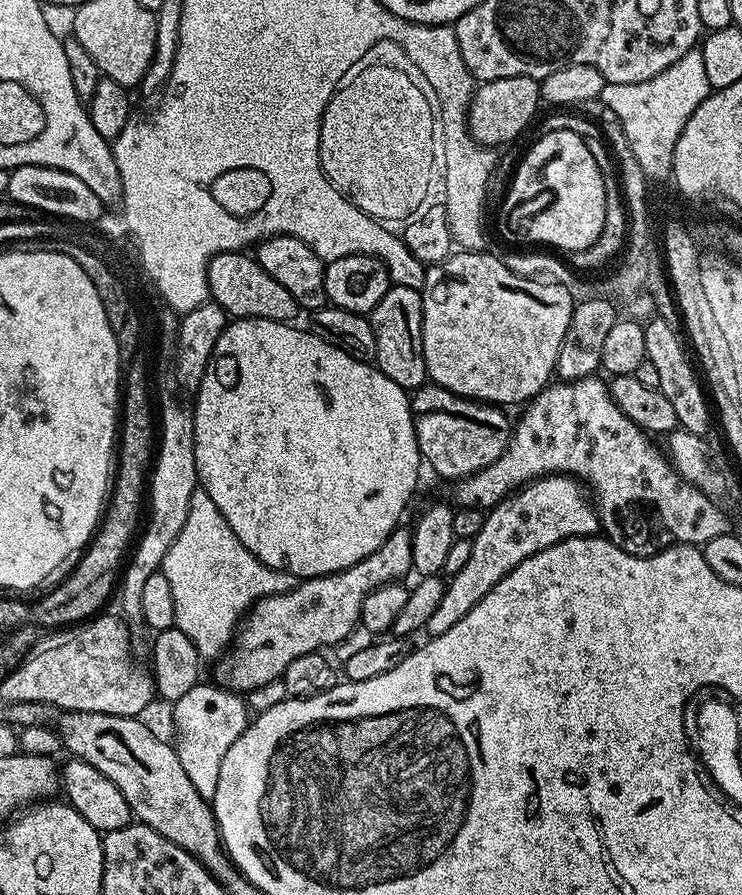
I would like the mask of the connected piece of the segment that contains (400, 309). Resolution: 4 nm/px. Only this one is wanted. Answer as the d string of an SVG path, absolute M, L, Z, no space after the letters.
M393 284L370 313L376 339L375 365L386 378L398 382L406 390L415 390L425 383L428 368L424 365L422 350L422 322L424 321L424 297L421 289Z

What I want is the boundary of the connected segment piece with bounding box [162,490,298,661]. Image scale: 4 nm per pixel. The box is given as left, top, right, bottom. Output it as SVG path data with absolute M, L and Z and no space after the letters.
M203 490L196 491L190 498L186 522L182 525L178 538L174 538L170 550L166 550L162 570L166 574L166 582L170 582L170 590L174 590L175 627L180 628L182 634L190 638L190 642L194 642L205 661L215 661L229 647L242 617L257 600L288 592L298 583L297 577L291 576L289 572L274 570L250 554L250 550L242 546L238 534L230 530L226 518L222 518L222 510L214 506L214 498L210 498L210 494Z

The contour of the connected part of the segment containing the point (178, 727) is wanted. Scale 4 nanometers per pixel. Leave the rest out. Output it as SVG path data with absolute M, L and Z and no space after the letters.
M198 682L173 701L172 720L177 734L174 747L180 763L198 794L210 802L217 793L221 760L248 727L250 715L239 693L215 683L204 683Z

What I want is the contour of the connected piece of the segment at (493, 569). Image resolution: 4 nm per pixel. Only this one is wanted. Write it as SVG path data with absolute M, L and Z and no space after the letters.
M567 474L541 476L540 479L532 480L524 487L517 488L511 496L504 497L493 508L487 509L482 530L478 530L478 534L471 541L472 549L466 566L462 566L462 570L458 570L458 574L451 576L445 583L442 602L438 602L434 614L430 614L430 622L426 622L423 631L429 637L446 634L446 630L462 622L462 618L466 618L466 614L470 614L470 610L474 610L474 606L478 606L478 602L482 602L482 598L486 598L486 594L490 594L490 590L494 590L494 586L498 586L498 582L502 582L502 578L506 578L506 574L514 570L514 566L571 536L595 536L601 528L600 513L590 499L589 489L575 476Z

